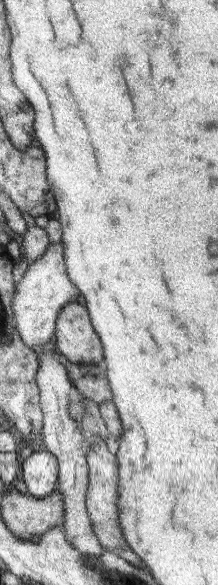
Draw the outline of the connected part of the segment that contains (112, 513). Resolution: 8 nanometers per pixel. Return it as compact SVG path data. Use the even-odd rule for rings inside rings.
M96 440L92 446L86 447L86 463L88 466L88 485L86 490L86 511L92 526L92 531L97 537L101 550L115 553L115 555L127 563L142 568L143 562L135 556L128 547L120 531L118 521L118 496L116 484L118 483L118 462L116 456L107 451L103 440Z

